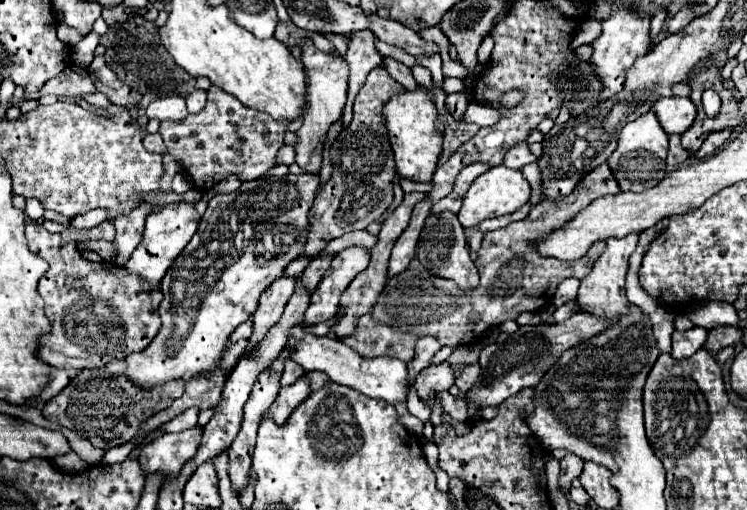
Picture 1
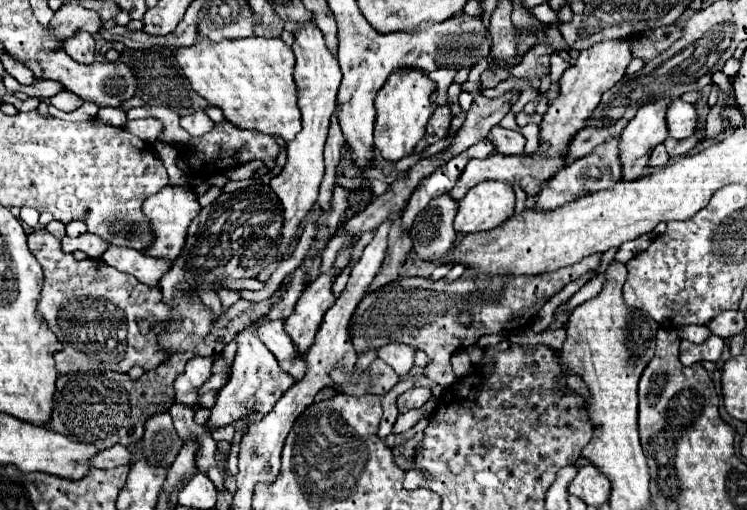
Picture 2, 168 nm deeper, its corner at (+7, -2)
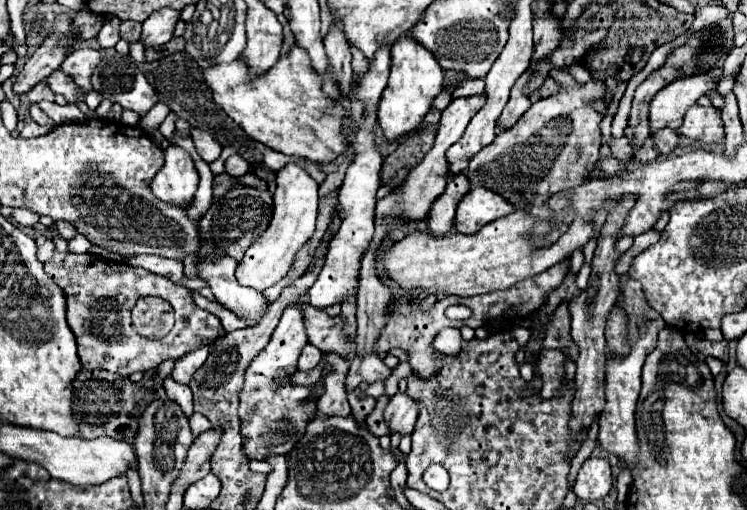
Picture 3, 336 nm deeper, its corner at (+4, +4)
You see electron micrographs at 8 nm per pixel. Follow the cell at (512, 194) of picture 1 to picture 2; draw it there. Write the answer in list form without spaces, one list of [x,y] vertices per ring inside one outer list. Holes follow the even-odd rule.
[[[482,181],[458,203],[454,229],[460,233],[490,231],[514,213],[514,191],[506,183]]]

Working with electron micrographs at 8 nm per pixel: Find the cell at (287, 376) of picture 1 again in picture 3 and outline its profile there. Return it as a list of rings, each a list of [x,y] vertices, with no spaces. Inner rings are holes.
[[[305,345],[303,353],[301,353],[301,357],[299,357],[299,371],[309,371],[309,369],[317,367],[319,361],[321,361],[321,355],[323,355],[323,353],[321,353],[317,347]]]

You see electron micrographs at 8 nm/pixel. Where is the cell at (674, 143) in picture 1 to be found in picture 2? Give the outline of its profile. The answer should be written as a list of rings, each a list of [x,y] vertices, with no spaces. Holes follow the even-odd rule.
[[[660,143],[660,145],[658,145],[658,147],[652,151],[648,165],[650,165],[650,167],[664,167],[668,161],[670,161],[670,157],[668,157],[668,153],[666,153],[664,145]]]

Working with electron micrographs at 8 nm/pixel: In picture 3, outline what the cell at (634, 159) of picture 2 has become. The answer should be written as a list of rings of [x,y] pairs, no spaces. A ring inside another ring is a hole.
[[[707,73],[669,83],[649,103],[649,129],[657,131],[663,127],[679,127],[685,109],[713,87],[715,79]]]

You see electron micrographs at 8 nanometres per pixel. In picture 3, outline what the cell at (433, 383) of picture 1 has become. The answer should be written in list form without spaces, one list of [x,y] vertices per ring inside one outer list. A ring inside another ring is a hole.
[[[399,391],[391,397],[387,409],[385,409],[385,421],[391,427],[391,431],[395,433],[411,433],[415,427],[419,415],[419,407],[417,401],[413,401],[413,397],[409,397],[407,393]]]

